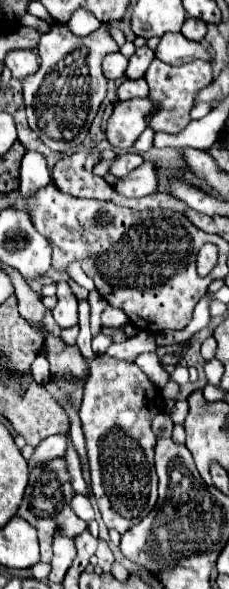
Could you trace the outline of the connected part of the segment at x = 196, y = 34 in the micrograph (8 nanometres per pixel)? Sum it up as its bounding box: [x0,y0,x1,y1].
[181,17,207,41]

